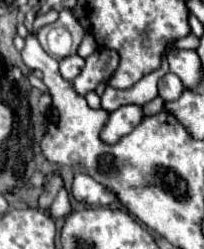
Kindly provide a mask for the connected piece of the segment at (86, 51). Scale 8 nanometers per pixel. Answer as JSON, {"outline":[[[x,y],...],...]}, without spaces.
{"outline":[[[88,32],[88,34],[84,36],[84,40],[82,40],[82,44],[78,46],[78,52],[76,52],[76,54],[82,56],[82,58],[88,58],[96,48],[98,48],[98,44],[94,44],[94,38],[92,38],[90,32]]]}

